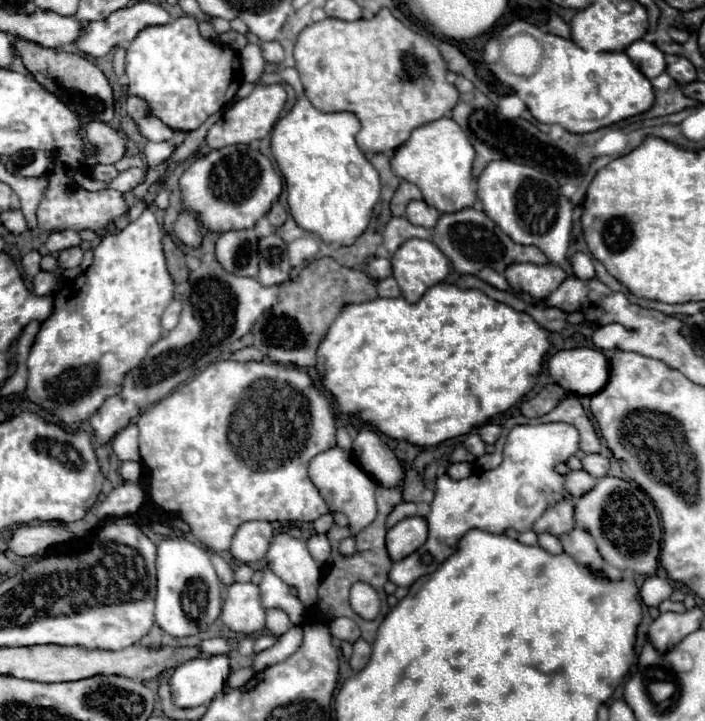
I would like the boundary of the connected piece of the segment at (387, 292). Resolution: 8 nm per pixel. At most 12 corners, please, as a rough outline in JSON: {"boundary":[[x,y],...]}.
{"boundary":[[393,277],[377,281],[379,297],[399,297]]}

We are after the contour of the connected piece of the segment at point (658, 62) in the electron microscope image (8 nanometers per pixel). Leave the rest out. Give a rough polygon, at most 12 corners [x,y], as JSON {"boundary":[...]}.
{"boundary":[[633,41],[625,49],[629,59],[649,79],[667,67],[653,43]]}

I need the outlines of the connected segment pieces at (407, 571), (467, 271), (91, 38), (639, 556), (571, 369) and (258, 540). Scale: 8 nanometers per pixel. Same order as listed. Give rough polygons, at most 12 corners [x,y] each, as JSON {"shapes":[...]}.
{"shapes":[[[567,423],[515,425],[503,463],[437,479],[429,539],[393,563],[409,587],[473,527],[531,529],[567,495]],[[481,209],[441,215],[433,243],[459,275],[549,263]],[[149,1],[85,23],[75,45],[85,55],[105,57],[133,41],[143,27],[171,21]],[[599,479],[575,525],[605,563],[655,573],[661,525],[635,483]],[[591,347],[547,361],[555,383],[595,395],[609,377],[607,357]],[[269,521],[243,523],[231,553],[243,563],[267,555],[275,529]]]}

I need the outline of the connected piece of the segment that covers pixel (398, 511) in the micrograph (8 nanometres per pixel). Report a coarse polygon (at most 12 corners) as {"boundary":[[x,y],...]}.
{"boundary":[[399,503],[387,517],[387,527],[393,527],[405,517],[417,513],[415,503]]}

